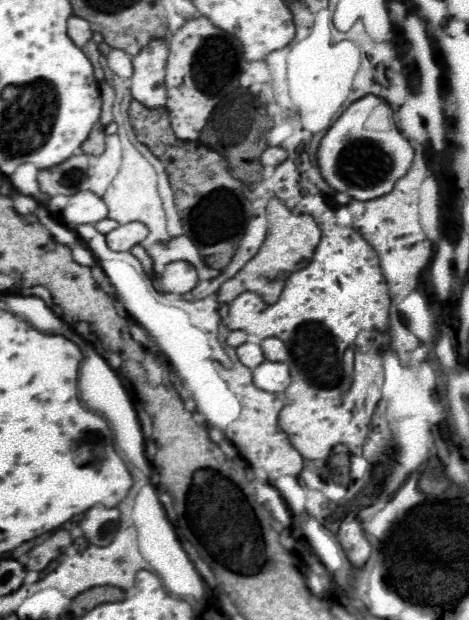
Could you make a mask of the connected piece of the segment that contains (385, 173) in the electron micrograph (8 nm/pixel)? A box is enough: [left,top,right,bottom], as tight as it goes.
[316,94,414,202]

